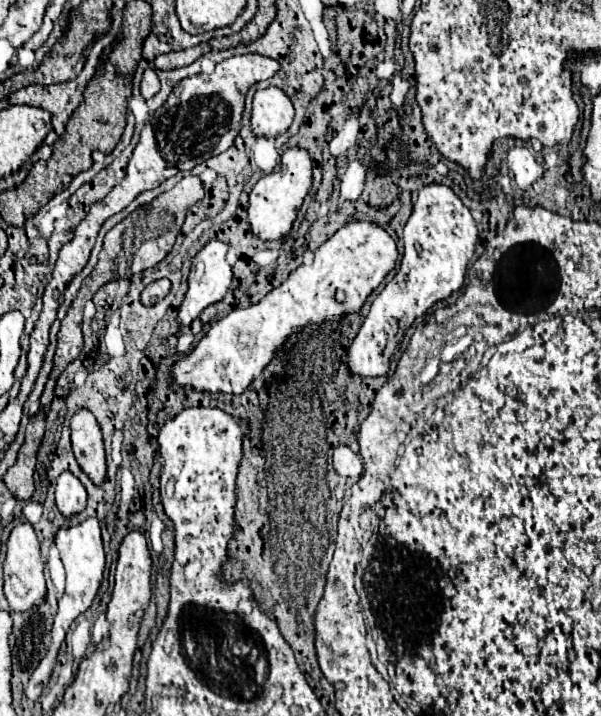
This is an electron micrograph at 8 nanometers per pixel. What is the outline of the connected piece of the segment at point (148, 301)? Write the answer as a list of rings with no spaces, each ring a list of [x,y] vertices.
[[[158,279],[154,283],[150,283],[144,291],[142,291],[142,303],[144,305],[154,305],[160,299],[164,299],[170,291],[170,281],[168,279]]]

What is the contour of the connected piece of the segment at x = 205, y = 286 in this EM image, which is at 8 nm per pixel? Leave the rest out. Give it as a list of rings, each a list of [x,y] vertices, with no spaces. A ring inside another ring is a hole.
[[[210,241],[194,257],[190,277],[188,277],[188,291],[186,291],[186,297],[184,297],[184,301],[182,301],[180,309],[178,309],[178,315],[176,315],[178,325],[190,325],[208,305],[212,305],[216,301],[222,301],[224,295],[228,293],[228,287],[232,283],[232,269],[226,263],[226,251],[228,251],[226,243]]]

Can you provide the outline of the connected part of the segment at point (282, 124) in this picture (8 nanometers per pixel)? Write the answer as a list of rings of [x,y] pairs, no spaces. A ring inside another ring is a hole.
[[[278,87],[256,91],[252,103],[252,133],[260,137],[278,137],[292,125],[294,107],[288,95]]]

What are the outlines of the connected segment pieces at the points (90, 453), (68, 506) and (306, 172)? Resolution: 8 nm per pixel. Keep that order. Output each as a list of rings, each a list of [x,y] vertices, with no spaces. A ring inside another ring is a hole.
[[[80,409],[70,423],[72,447],[78,465],[92,479],[94,485],[102,485],[106,477],[106,453],[102,431],[96,417],[88,409]]]
[[[64,471],[56,483],[56,505],[60,513],[70,519],[86,507],[86,489],[70,471]]]
[[[288,149],[282,155],[282,167],[278,173],[264,175],[252,187],[248,195],[248,223],[250,233],[262,241],[276,241],[290,233],[296,221],[298,209],[312,187],[312,161],[304,149]]]

